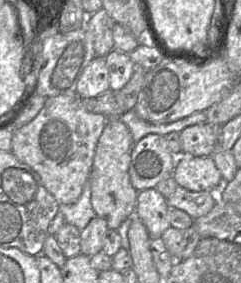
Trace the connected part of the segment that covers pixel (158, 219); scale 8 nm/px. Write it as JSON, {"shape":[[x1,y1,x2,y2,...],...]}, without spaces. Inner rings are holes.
{"shape":[[155,188,139,191,135,217,143,222,150,238,160,238,171,224,167,199]]}

